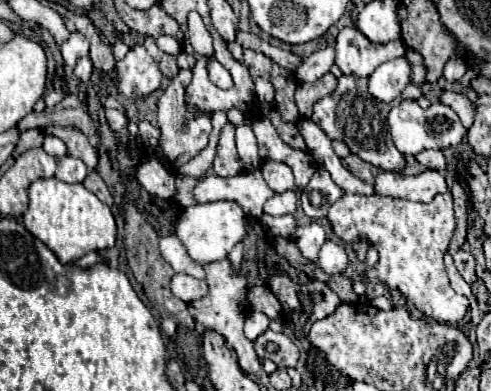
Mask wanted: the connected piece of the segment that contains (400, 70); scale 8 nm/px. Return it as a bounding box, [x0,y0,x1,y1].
[369,56,411,102]

